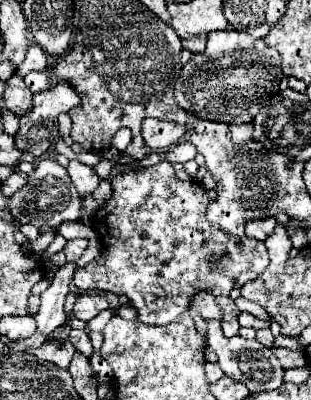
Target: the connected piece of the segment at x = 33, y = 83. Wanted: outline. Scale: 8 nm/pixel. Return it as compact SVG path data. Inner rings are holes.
M31 72L31 74L27 74L25 84L31 92L39 92L39 90L45 90L49 86L49 78L43 72Z

